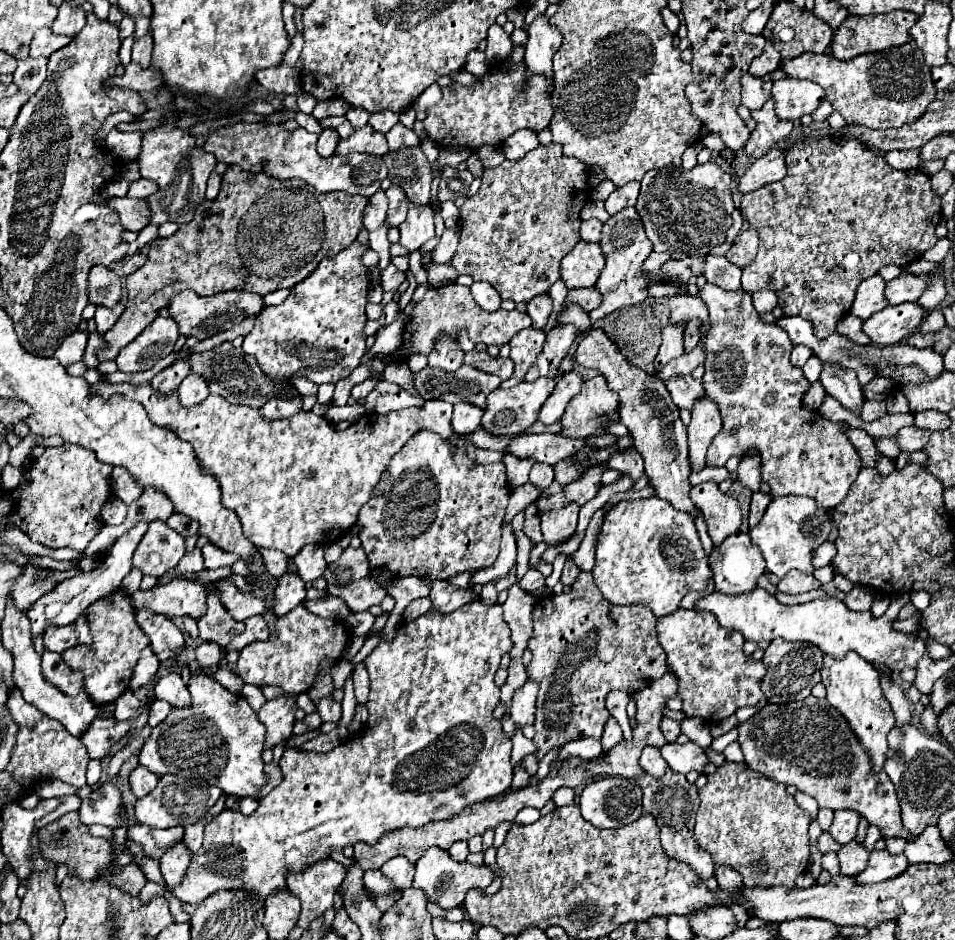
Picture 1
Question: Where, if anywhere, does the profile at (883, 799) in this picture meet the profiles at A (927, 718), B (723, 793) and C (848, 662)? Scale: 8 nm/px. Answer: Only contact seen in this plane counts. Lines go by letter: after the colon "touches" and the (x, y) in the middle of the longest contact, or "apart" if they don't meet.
A: apart
B: touches (764, 775)
C: touches (853, 736)

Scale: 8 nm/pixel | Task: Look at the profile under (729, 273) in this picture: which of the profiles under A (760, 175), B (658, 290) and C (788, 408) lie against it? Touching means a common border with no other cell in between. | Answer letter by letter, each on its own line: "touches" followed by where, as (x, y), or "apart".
A: apart
B: apart
C: touches (723, 287)

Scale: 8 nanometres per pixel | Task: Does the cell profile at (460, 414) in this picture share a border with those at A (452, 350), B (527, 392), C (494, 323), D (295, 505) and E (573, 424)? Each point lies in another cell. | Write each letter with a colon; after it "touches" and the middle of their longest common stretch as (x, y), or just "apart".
A: apart
B: touches (481, 417)
C: apart
D: touches (452, 426)
E: apart

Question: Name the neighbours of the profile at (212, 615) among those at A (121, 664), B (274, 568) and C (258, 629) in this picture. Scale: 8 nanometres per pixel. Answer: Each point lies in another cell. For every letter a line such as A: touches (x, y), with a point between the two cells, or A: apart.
A: apart
B: apart
C: touches (233, 635)

